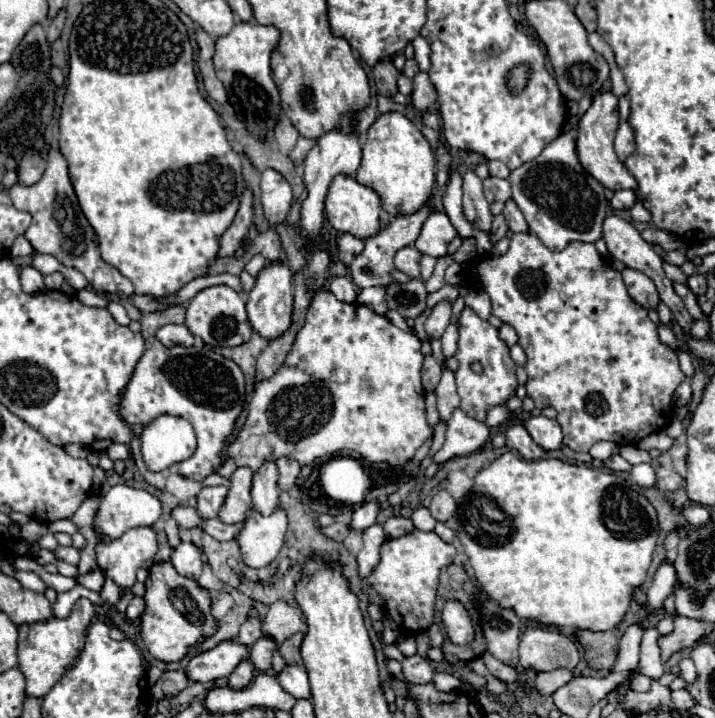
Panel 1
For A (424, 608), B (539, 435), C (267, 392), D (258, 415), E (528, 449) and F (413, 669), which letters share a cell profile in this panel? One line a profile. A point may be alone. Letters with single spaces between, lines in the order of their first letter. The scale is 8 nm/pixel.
A
B
C D
E
F

